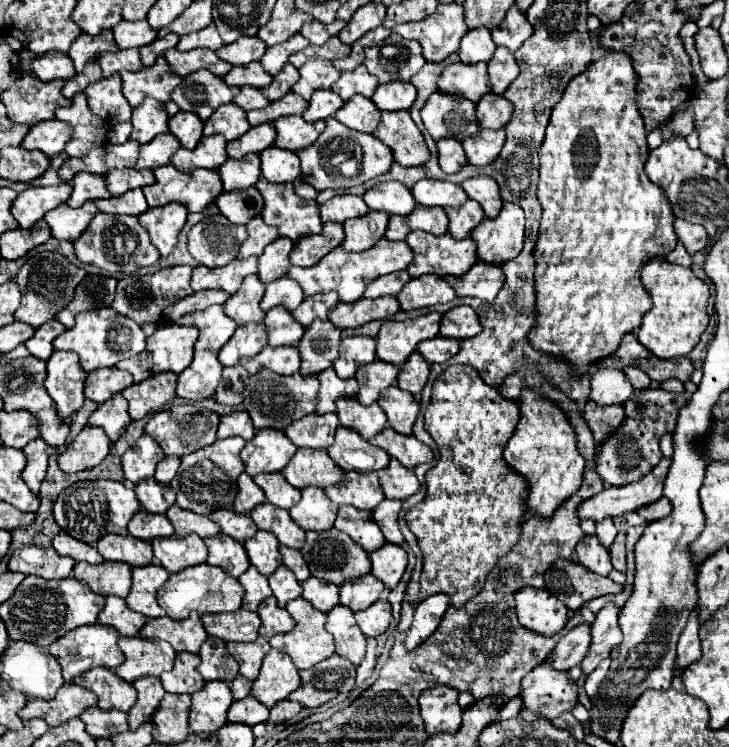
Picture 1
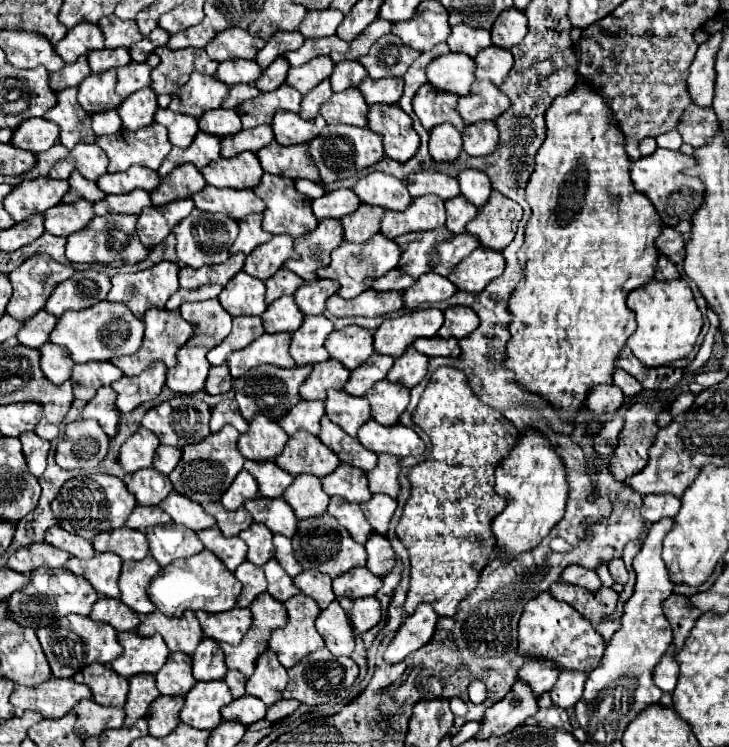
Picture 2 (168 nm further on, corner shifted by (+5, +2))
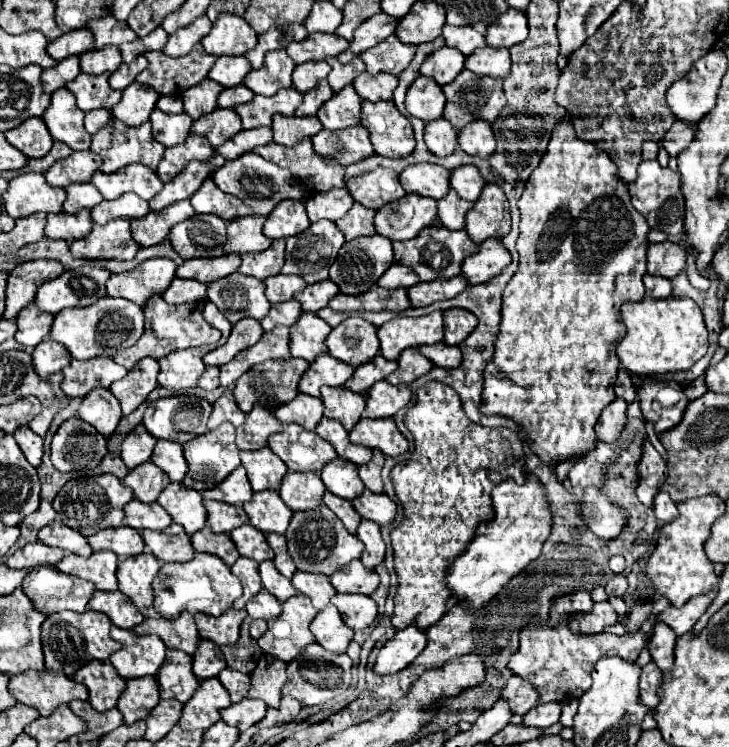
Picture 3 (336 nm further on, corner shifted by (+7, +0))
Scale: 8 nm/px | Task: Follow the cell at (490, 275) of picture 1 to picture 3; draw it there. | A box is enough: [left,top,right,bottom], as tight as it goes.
[462,240,510,286]

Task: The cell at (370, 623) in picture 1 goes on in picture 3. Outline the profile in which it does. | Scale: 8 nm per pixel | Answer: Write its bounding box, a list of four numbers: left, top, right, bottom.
[332,594,378,632]

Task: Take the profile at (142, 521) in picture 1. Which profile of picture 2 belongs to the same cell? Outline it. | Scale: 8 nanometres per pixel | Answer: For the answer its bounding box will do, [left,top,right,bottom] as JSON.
[126,504,170,530]

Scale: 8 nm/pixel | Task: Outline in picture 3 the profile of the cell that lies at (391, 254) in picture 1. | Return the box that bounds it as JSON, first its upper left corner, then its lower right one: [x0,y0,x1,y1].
[330,234,394,294]

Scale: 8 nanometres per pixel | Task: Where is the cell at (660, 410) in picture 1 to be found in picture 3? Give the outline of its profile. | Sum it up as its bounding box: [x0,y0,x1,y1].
[636,438,666,506]

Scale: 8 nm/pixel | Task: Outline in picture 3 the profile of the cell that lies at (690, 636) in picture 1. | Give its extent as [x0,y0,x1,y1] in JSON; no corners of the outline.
[640,660,662,708]

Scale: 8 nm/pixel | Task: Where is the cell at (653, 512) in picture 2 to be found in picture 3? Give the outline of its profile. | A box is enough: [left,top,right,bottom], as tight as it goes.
[654,492,678,524]

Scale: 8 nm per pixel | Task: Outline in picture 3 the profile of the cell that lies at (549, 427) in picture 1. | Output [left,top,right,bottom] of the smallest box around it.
[450,474,552,608]

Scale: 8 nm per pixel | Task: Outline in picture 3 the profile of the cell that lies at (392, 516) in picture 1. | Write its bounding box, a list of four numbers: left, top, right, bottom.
[354,490,396,526]

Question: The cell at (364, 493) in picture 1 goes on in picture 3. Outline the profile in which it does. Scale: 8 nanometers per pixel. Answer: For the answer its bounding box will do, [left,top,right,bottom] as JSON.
[320,458,366,500]

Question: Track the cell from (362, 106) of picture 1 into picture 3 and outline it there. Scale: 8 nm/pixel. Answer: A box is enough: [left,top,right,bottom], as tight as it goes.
[318,86,360,130]

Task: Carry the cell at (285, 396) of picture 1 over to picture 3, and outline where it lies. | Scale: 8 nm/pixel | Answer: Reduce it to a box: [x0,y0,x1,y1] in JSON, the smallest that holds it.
[234,358,310,414]

